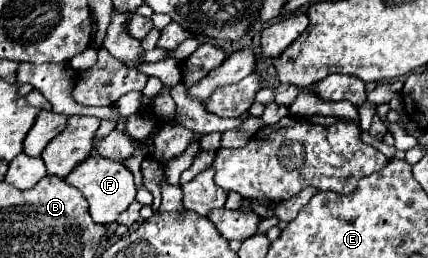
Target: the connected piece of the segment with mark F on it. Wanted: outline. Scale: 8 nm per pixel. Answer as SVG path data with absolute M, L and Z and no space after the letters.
M90 156L82 164L78 164L66 178L68 184L76 186L84 198L88 200L88 212L98 224L112 224L116 218L134 202L136 198L136 188L134 188L134 178L132 172L114 160L106 160L102 156Z

